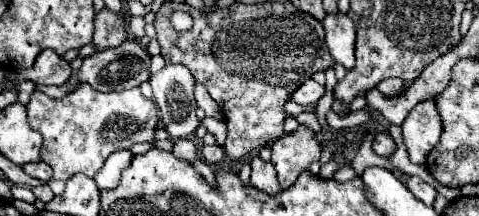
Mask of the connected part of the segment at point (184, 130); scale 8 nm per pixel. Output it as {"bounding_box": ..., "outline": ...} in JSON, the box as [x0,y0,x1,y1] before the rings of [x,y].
{"bounding_box":[149,65,199,139],"outline":[[[167,65],[165,69],[153,73],[149,83],[153,87],[153,99],[155,99],[159,113],[161,113],[161,123],[167,129],[169,137],[183,139],[183,137],[195,133],[195,129],[199,127],[199,119],[195,117],[197,103],[195,103],[195,77],[193,77],[193,73],[185,65]]]}

